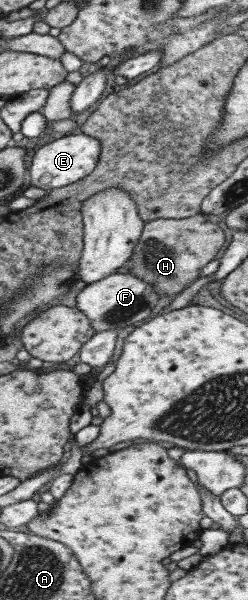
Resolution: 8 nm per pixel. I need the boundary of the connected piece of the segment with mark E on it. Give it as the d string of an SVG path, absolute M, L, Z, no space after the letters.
M85 134L63 136L40 146L32 156L29 166L30 185L48 191L81 180L86 177L99 160L100 142Z

